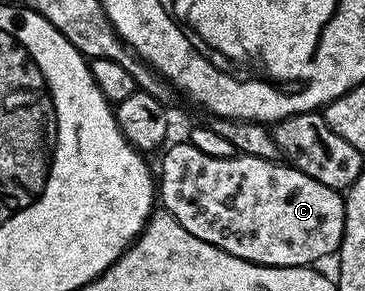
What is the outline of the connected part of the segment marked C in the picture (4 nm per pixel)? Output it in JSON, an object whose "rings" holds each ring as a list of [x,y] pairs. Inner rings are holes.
{"rings":[[[188,142],[173,144],[160,153],[159,200],[195,238],[211,242],[235,258],[266,264],[272,268],[304,268],[338,251],[345,229],[345,197],[338,189],[323,186],[288,162],[251,158],[240,154],[231,158],[211,158]]]}

